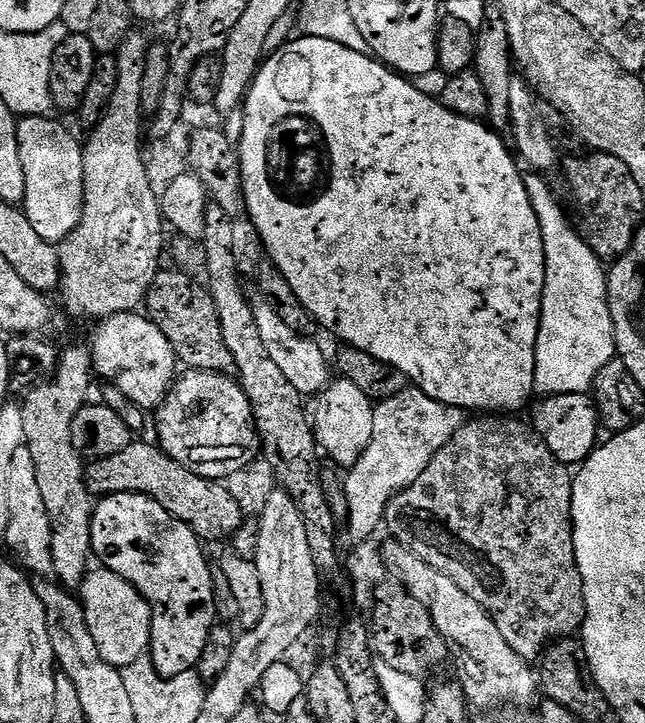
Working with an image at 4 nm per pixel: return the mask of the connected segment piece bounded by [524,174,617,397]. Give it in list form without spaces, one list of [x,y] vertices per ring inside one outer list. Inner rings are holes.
[[[528,174],[524,185],[542,226],[546,254],[544,312],[536,343],[536,392],[541,397],[558,394],[588,394],[606,362],[617,355],[616,335],[608,305],[608,277],[591,243],[572,229],[562,205],[540,174]]]

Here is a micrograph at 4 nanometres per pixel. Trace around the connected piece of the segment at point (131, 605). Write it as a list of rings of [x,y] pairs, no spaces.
[[[105,567],[89,571],[80,587],[80,601],[86,614],[90,634],[97,643],[102,658],[118,669],[130,666],[130,662],[149,651],[152,643],[152,611],[142,594],[126,578]]]

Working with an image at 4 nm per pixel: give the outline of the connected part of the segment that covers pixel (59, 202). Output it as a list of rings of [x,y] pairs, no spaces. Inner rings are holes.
[[[25,116],[17,123],[22,170],[26,170],[26,194],[22,211],[46,242],[59,245],[78,227],[84,213],[84,149],[58,121],[48,116]]]

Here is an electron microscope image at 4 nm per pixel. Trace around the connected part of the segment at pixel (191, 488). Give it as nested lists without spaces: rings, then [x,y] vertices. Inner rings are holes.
[[[134,442],[110,458],[96,458],[87,465],[88,490],[93,497],[103,498],[114,494],[138,494],[151,496],[164,507],[170,515],[189,524],[192,532],[202,542],[224,540],[236,535],[246,515],[238,502],[219,480],[207,480],[183,468],[174,458],[164,453],[163,448],[152,444]]]

